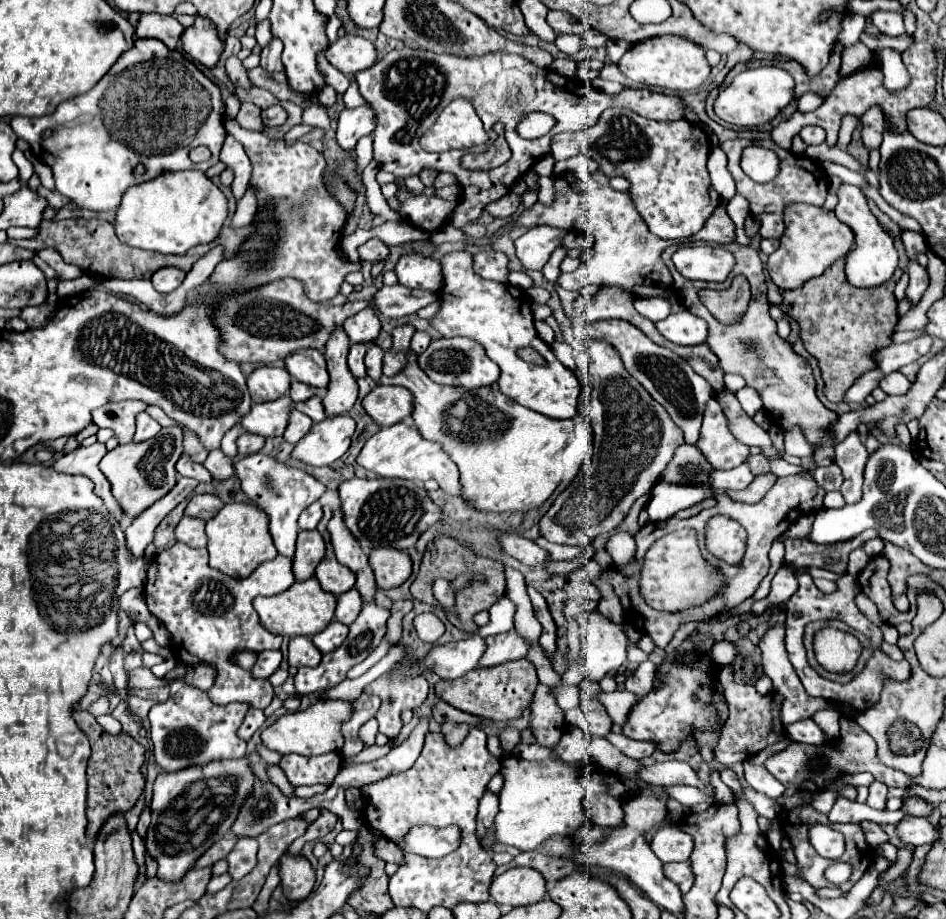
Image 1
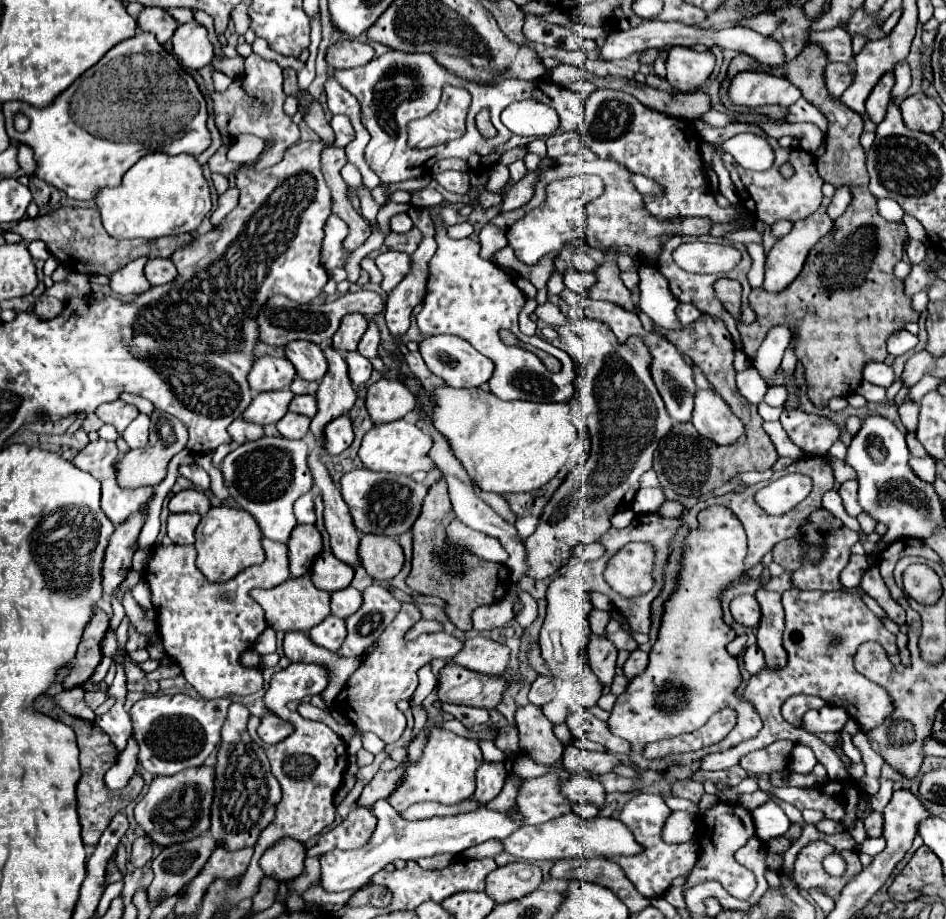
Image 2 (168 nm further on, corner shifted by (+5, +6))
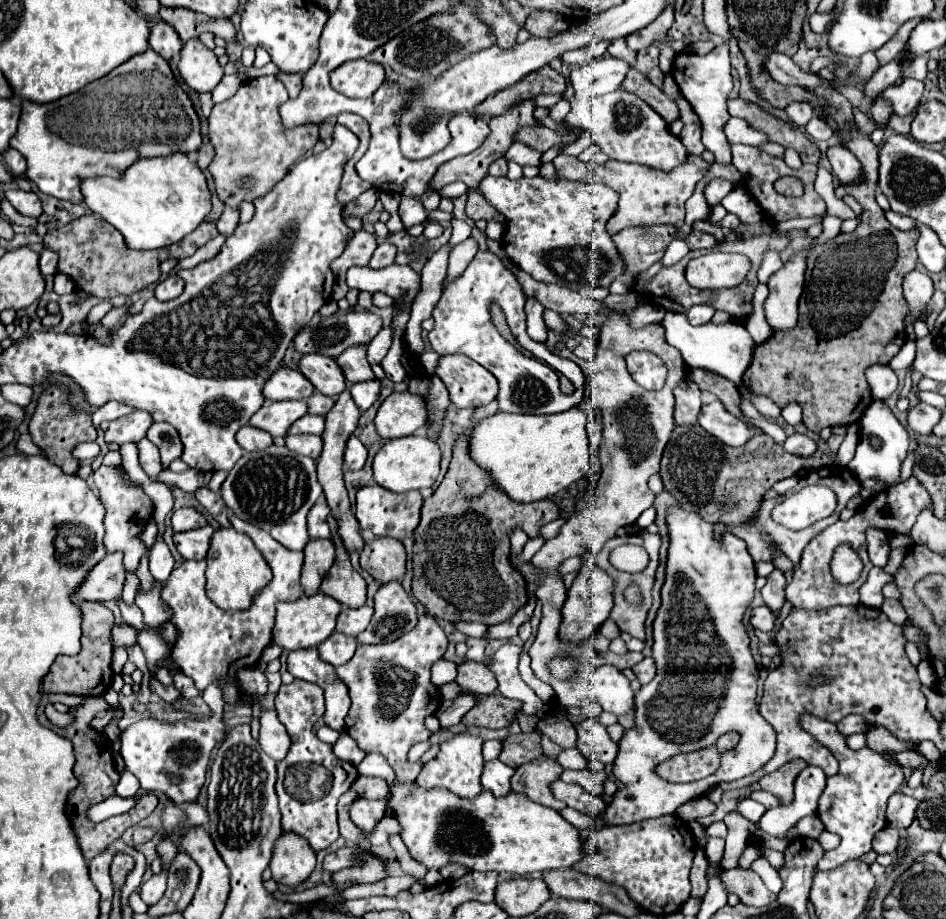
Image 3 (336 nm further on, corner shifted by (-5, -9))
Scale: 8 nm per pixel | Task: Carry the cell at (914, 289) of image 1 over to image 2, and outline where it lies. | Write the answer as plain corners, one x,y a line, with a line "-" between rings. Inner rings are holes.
909,241
909,245
907,245
907,255
909,255
909,261
911,261
911,265
917,265
919,261
923,261
923,257
925,257
925,245
921,243
921,241

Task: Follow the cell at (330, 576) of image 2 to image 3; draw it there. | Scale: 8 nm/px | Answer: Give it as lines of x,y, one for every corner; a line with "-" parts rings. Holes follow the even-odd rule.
335,522
331,526
331,538
333,538
335,548
337,548
337,558
335,558
331,570
327,572
327,576
323,578
321,590
327,596
331,596
337,602
341,602
343,606
359,608
359,606
365,604
367,586
365,586
365,580
361,578
361,574
351,566
347,548
345,548
343,540
337,534

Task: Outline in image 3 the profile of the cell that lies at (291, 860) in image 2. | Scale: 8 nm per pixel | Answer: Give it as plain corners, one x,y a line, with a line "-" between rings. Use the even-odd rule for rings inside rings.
281,832
275,840
273,858
269,864
273,880
285,886
299,886
315,868
315,850
295,832

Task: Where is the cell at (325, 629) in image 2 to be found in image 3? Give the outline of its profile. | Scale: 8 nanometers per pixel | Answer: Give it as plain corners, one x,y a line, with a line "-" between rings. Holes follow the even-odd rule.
333,632
325,642
321,642
317,646
319,656
329,662
331,666
341,666
345,662
349,662
357,650
357,642
353,636
343,636
339,632

